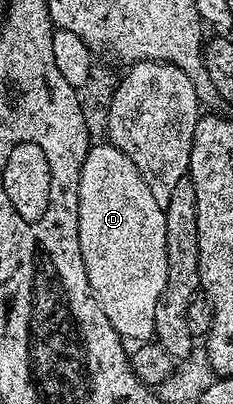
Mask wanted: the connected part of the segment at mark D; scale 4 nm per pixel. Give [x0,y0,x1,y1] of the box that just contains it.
[78,144,168,344]

